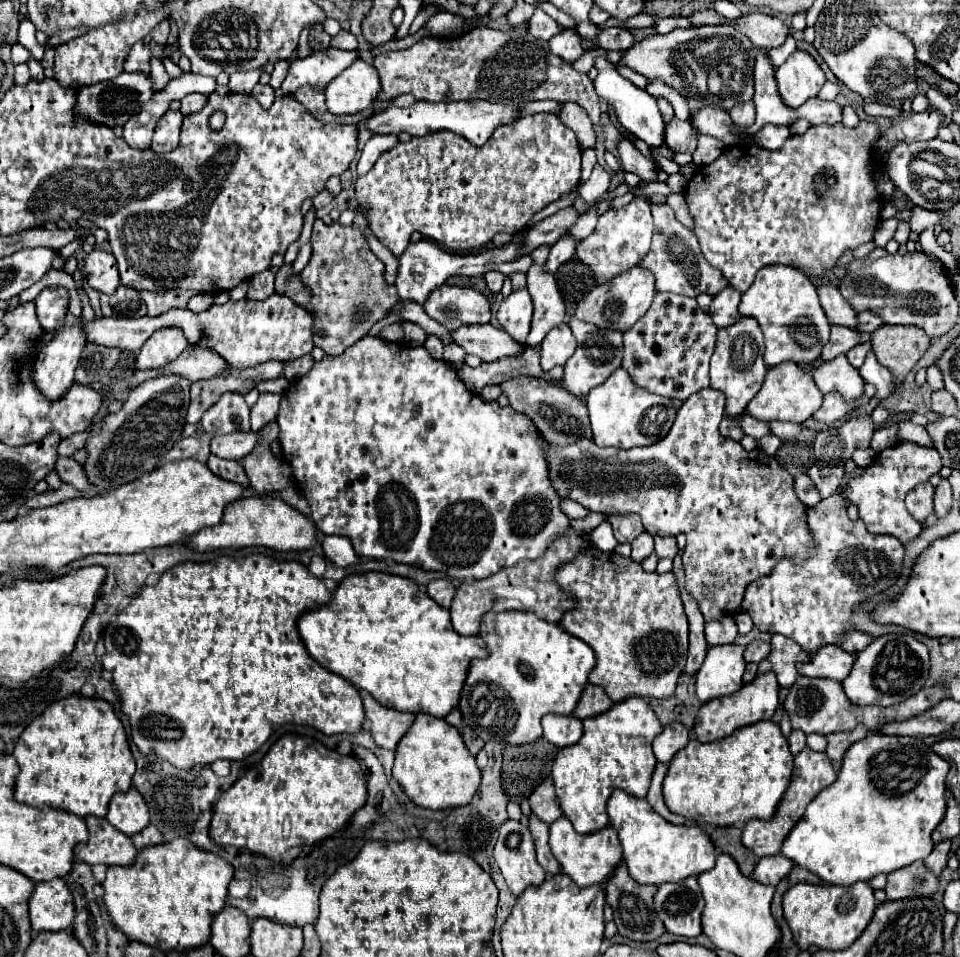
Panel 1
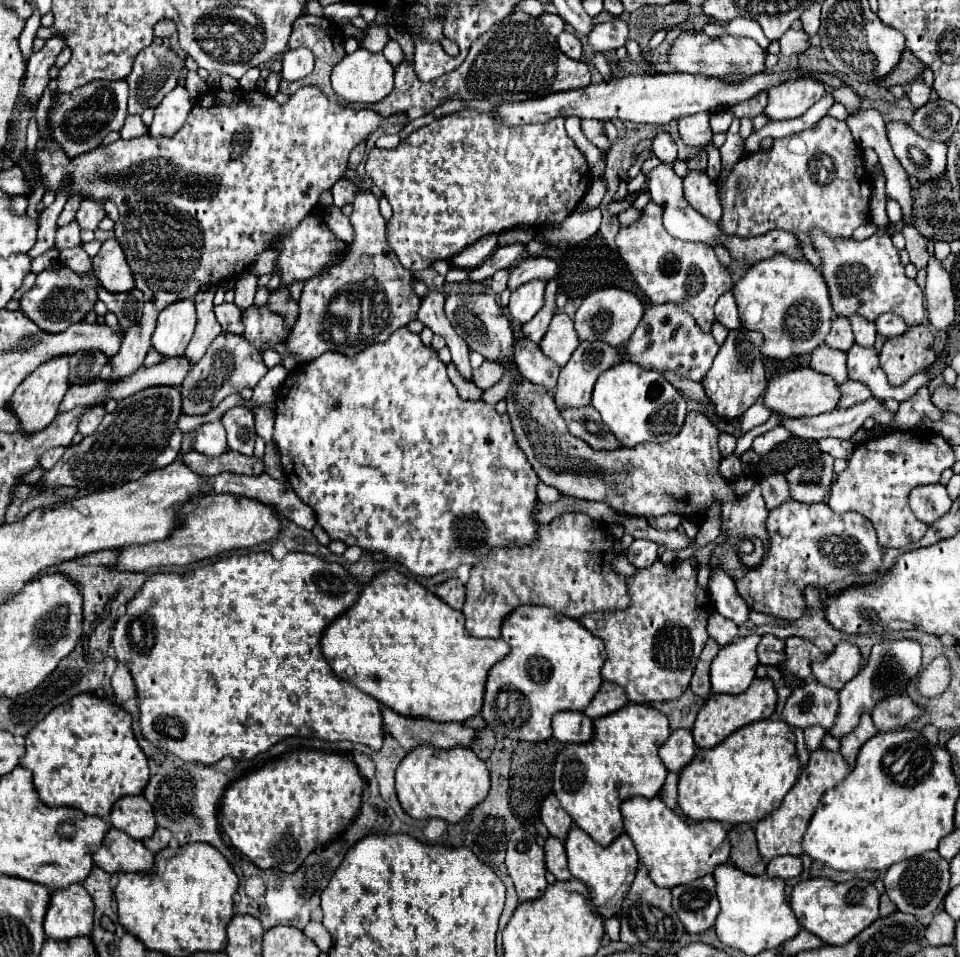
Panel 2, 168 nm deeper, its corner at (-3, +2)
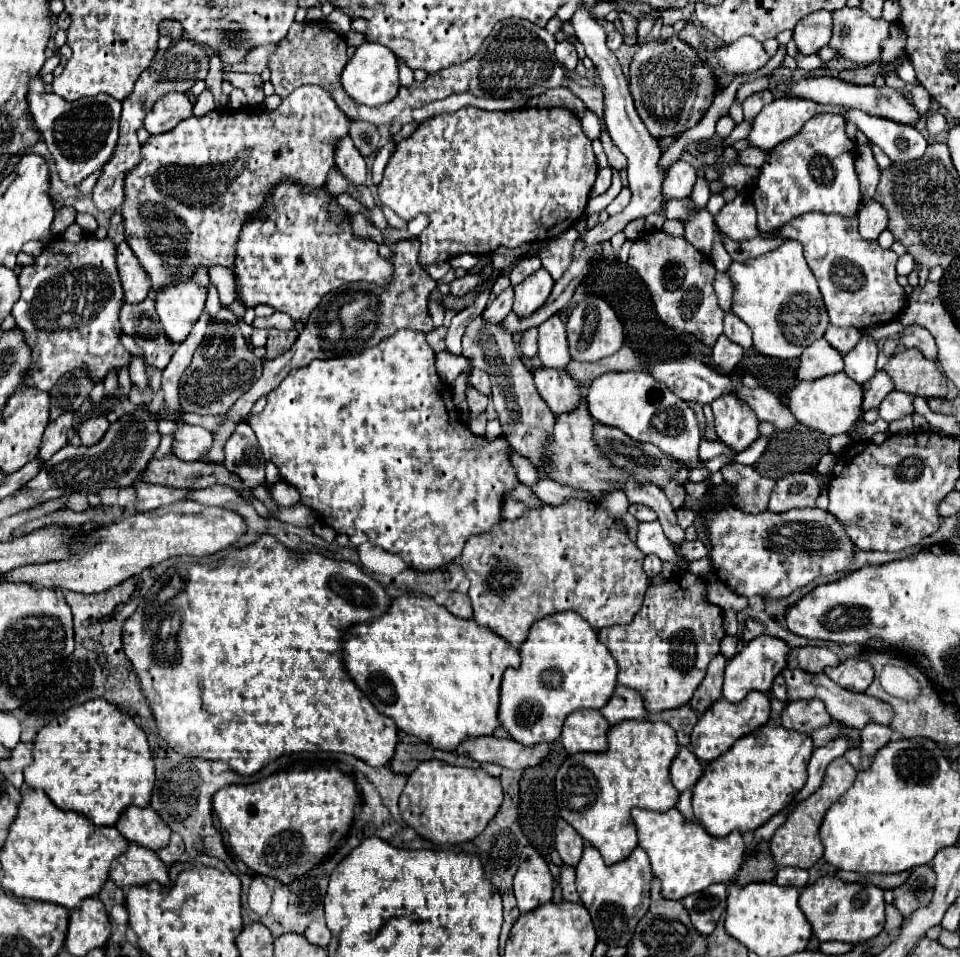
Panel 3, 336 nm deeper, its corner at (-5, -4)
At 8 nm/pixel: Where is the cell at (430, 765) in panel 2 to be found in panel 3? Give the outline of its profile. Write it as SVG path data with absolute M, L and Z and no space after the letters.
M431 759L423 761L407 779L407 785L403 789L399 809L403 815L403 821L417 831L423 839L433 841L435 845L457 845L475 839L483 833L483 829L489 825L489 821L495 817L503 803L503 789L497 777L491 777L483 769L467 769L467 767L451 767L443 761Z

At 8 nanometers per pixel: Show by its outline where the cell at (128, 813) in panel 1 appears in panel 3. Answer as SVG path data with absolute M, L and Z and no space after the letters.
M129 807L115 825L131 843L159 851L169 845L171 829L151 807Z

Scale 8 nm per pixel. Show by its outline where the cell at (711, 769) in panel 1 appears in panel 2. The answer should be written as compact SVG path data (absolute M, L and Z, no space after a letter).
M763 719L749 723L713 749L697 749L693 761L683 767L679 773L679 795L677 805L681 811L695 821L721 821L721 823L757 823L765 815L777 811L783 803L783 797L795 785L799 777L799 759L795 753L795 733L783 719Z

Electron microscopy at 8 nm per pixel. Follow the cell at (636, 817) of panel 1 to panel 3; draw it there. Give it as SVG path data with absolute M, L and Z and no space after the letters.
M633 809L631 817L637 825L639 845L647 851L655 877L661 879L663 897L667 899L685 899L691 893L703 891L713 883L729 883L739 871L745 857L745 843L739 831L719 839L707 835L707 831L685 819L679 809L657 813L649 809Z

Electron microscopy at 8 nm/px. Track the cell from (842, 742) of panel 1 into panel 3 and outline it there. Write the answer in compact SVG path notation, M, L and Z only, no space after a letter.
M867 723L863 729L861 729L861 745L859 745L859 751L861 751L861 767L867 767L871 765L875 753L885 747L893 737L893 731L889 725L881 725L881 723Z

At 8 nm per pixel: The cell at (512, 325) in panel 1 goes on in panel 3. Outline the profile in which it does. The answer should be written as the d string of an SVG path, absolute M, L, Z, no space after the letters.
M547 269L535 271L535 275L529 275L523 283L513 287L515 289L513 311L517 315L531 315L547 301L547 295L551 295L553 285L555 281Z

